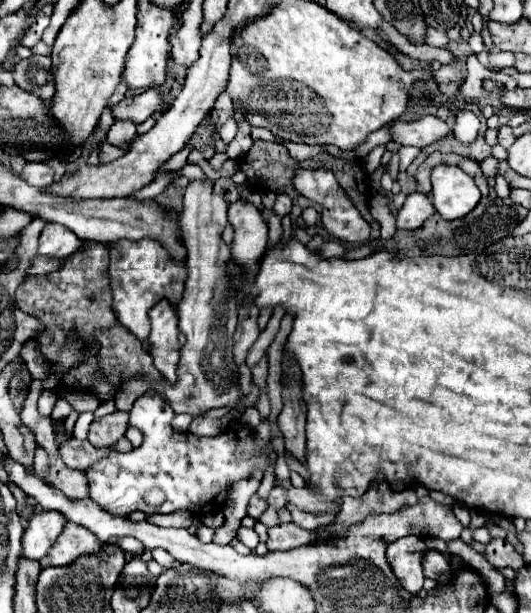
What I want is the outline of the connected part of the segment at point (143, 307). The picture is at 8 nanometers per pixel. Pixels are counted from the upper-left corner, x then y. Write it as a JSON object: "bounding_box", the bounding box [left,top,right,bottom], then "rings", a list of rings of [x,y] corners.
{"bounding_box":[110,239,186,341],"rings":[[[122,239],[118,243],[110,245],[110,281],[112,281],[112,297],[114,297],[114,311],[118,315],[118,321],[126,329],[130,329],[140,341],[144,341],[150,333],[150,319],[148,311],[160,301],[168,299],[172,305],[176,305],[184,291],[184,279],[186,279],[186,267],[182,263],[176,263],[170,259],[168,251],[154,239],[142,239],[142,241],[128,241]]]}

